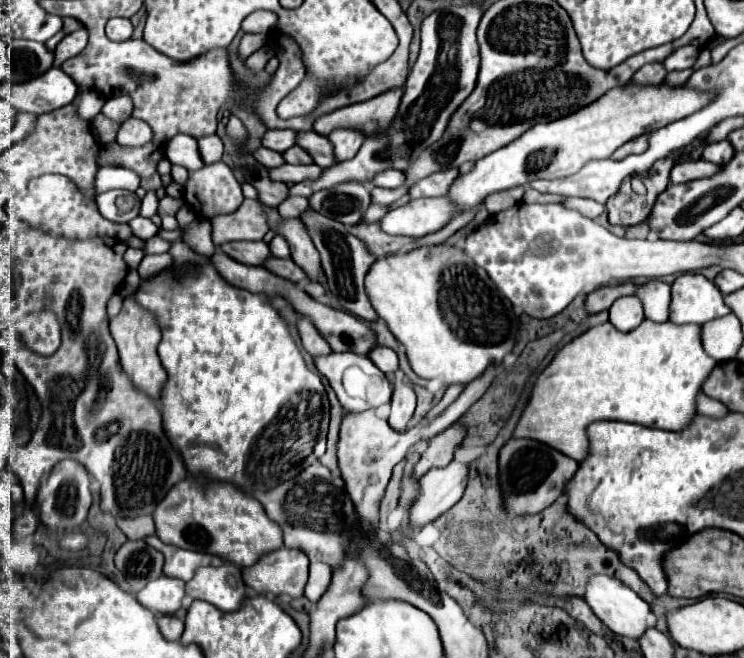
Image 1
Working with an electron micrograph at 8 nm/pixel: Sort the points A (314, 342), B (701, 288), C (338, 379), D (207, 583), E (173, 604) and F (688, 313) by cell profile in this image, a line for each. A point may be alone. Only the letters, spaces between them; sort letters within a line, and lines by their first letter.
A
B F
C
D
E

